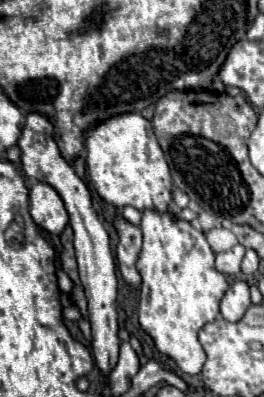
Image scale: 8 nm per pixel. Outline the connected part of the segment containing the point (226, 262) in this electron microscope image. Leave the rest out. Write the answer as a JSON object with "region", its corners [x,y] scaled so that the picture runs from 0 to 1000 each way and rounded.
{"region":[[[902,615],[864,635],[818,640],[818,680],[833,680],[841,690],[864,690],[864,695],[902,695],[917,650],[924,650],[924,620]]]}

